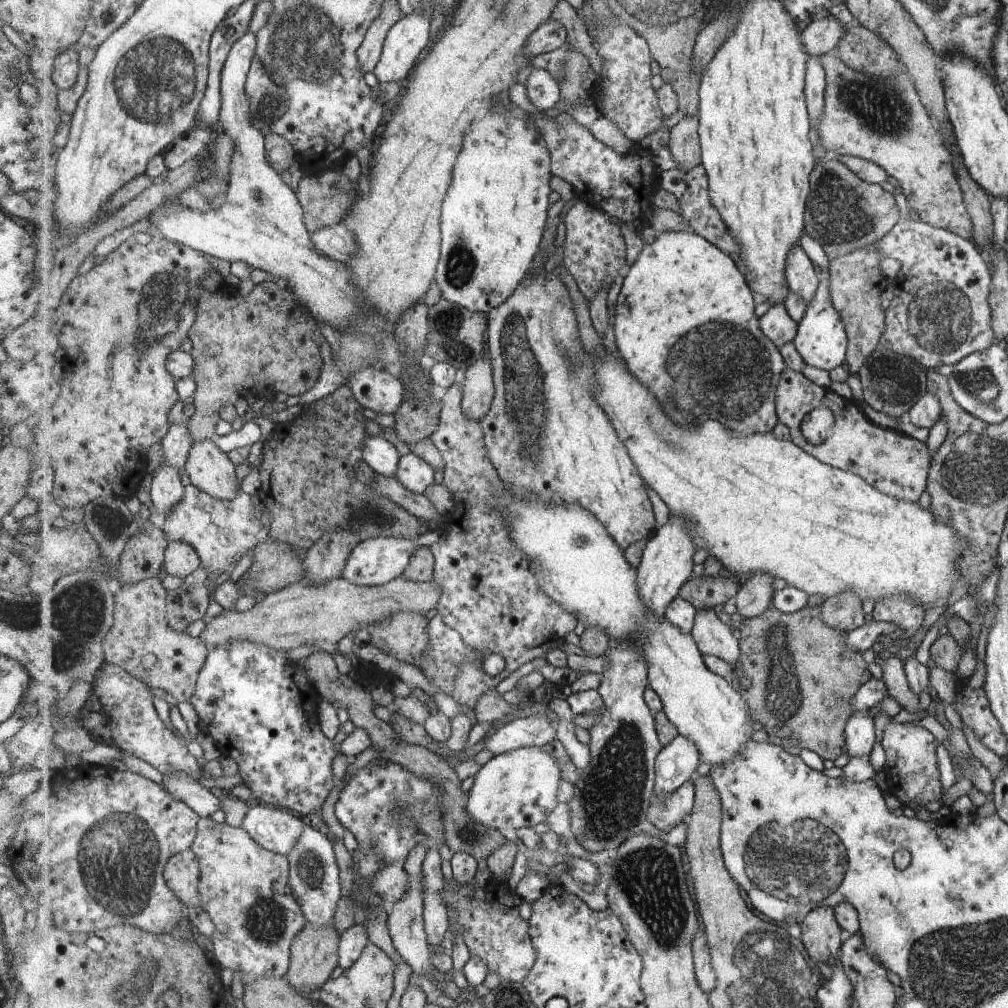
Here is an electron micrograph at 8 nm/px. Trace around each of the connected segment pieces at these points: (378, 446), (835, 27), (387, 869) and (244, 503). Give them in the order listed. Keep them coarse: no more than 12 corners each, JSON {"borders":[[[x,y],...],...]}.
{"borders":[[[379,435],[367,437],[365,460],[376,473],[396,477],[400,456]],[[835,16],[813,21],[802,39],[811,57],[835,53],[846,35]],[[386,865],[372,888],[389,905],[408,891],[408,872]],[[190,482],[165,516],[169,541],[213,580],[257,546],[251,495],[218,499]]]}

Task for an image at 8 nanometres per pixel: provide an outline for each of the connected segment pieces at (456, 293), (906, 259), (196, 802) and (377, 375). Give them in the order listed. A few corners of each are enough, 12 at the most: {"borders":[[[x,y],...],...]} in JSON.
{"borders":[[[511,104],[465,136],[441,296],[491,313],[548,225],[552,154]],[[900,217],[879,346],[924,370],[993,344],[971,240]],[[185,772],[164,775],[163,787],[201,817],[221,798]],[[379,366],[353,371],[346,387],[363,407],[393,415],[403,382]]]}

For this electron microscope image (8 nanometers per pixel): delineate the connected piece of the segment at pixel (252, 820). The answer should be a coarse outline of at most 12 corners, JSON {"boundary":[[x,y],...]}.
{"boundary":[[251,805],[242,826],[261,846],[288,856],[301,816]]}

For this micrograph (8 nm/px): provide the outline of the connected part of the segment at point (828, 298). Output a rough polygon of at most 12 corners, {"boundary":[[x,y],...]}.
{"boundary":[[808,232],[802,247],[821,267],[815,298],[793,343],[805,364],[845,367],[848,331],[835,308],[830,258]]}

